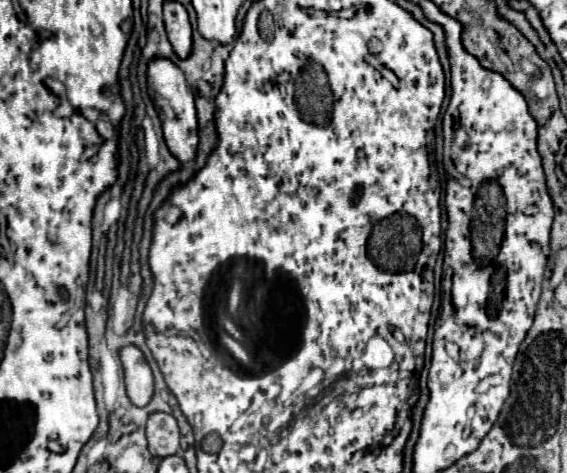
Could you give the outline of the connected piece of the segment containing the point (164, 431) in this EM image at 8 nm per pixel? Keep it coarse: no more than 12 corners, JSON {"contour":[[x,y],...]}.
{"contour":[[151,413],[147,443],[155,457],[179,451],[173,415]]}

